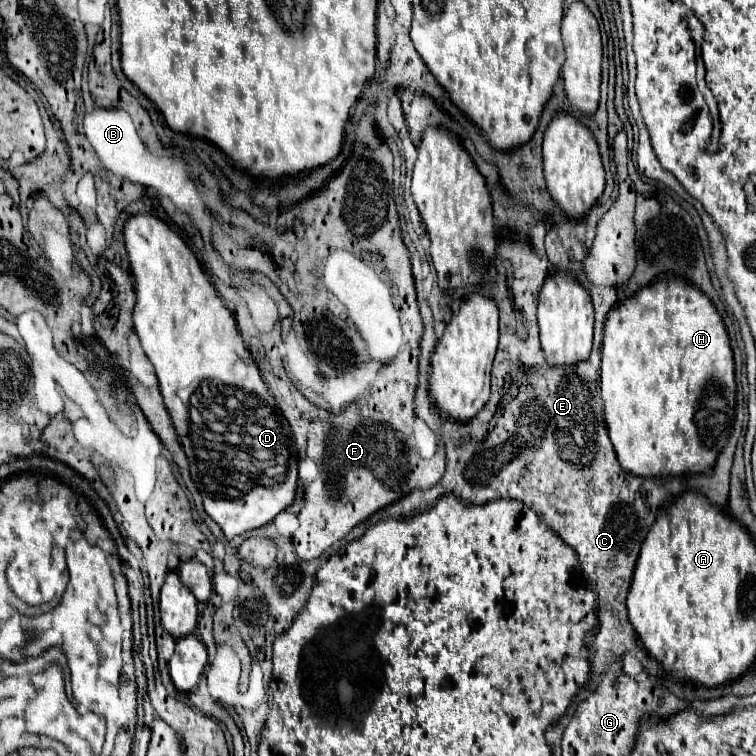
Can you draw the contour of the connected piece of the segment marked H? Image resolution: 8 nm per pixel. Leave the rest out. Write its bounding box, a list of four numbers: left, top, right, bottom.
[600,276,736,476]

